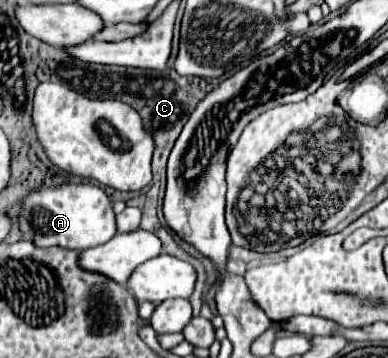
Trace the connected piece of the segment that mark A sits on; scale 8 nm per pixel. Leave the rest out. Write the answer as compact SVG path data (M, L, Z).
M62 184L58 188L40 188L22 200L18 216L22 238L32 236L36 246L62 246L68 250L86 250L100 246L116 234L116 214L106 192L94 184Z

